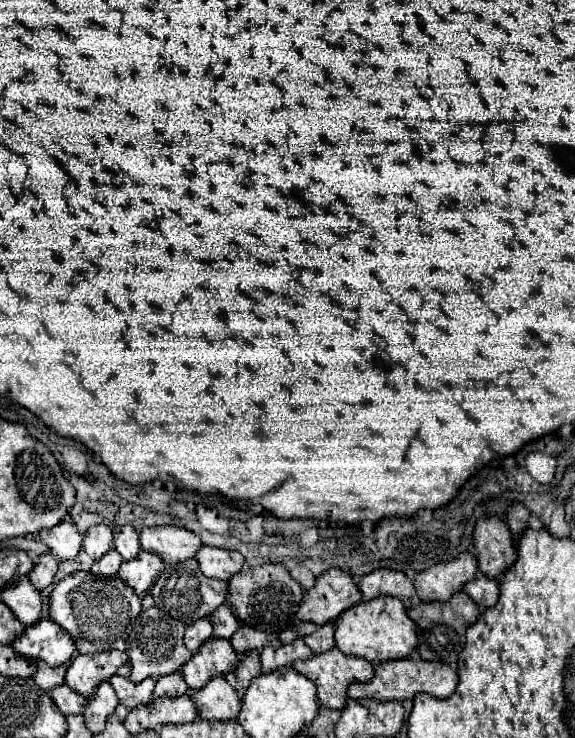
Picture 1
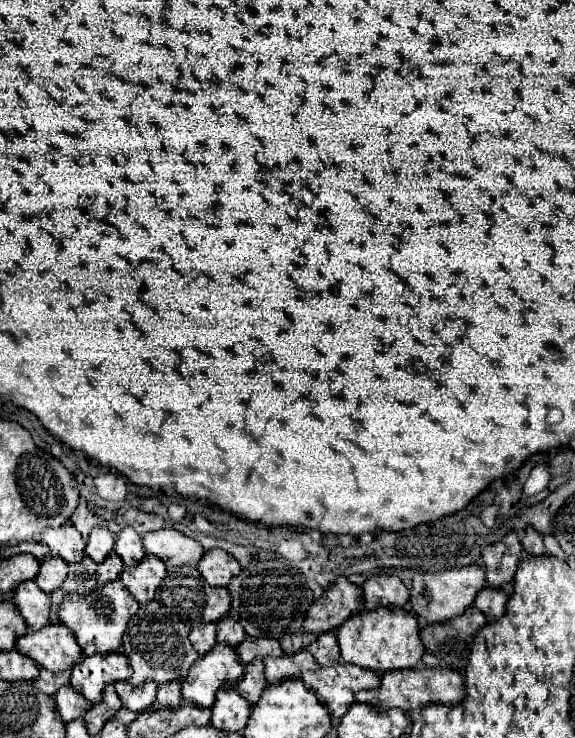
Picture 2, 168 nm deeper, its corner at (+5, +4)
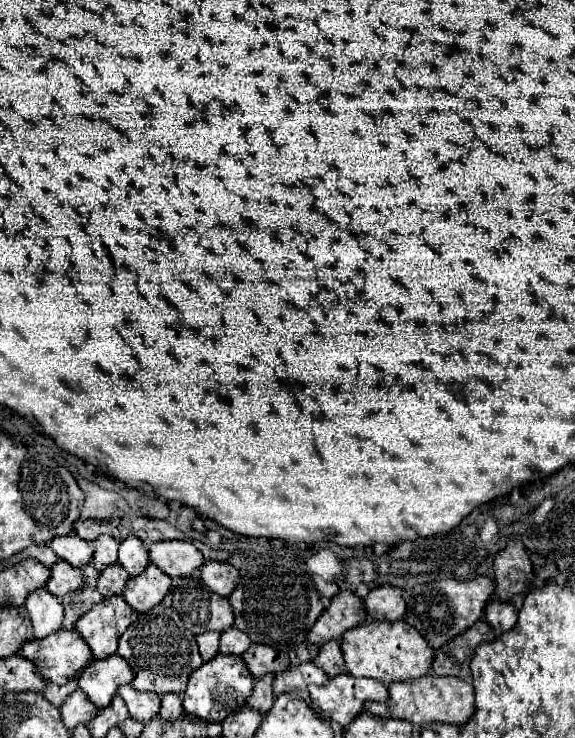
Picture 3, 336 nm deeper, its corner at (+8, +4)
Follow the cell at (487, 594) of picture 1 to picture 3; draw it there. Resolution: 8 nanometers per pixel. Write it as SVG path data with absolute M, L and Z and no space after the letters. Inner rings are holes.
M490 600L484 610L486 622L500 634L510 630L516 624L516 610L512 602L500 602L500 600Z

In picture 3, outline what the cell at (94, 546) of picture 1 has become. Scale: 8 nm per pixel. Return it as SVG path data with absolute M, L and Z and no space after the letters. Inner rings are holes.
M108 534L100 536L94 540L94 556L92 556L92 564L98 572L102 572L106 566L114 564L116 558L116 540Z

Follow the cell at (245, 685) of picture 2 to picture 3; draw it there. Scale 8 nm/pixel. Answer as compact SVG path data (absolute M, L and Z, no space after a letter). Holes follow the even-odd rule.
M266 674L262 678L256 680L256 686L252 690L252 694L248 696L246 704L250 708L256 708L260 714L266 714L274 702L274 692L272 692L272 674Z

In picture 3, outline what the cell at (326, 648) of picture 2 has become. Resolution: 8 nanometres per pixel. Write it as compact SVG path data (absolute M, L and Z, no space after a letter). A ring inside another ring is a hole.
M332 640L332 642L326 642L324 646L320 646L318 656L312 662L316 666L320 666L330 678L334 674L344 674L346 672L346 666L344 666L344 658L342 658L338 640Z

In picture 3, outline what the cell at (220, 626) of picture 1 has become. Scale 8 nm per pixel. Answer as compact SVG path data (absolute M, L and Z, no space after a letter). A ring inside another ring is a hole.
M236 626L224 630L220 636L220 652L222 654L242 656L244 650L248 650L248 646L250 646L250 638L242 630L238 630Z

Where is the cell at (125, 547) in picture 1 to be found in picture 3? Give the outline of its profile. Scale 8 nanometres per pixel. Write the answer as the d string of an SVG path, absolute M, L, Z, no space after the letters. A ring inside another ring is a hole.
M128 536L124 542L120 542L118 562L126 568L126 572L130 576L138 576L150 564L148 562L148 548L144 546L144 542L140 538Z

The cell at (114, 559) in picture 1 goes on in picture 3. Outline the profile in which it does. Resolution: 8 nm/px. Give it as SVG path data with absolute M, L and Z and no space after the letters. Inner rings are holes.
M110 564L106 570L100 572L98 580L96 580L96 586L98 586L98 592L106 598L106 596L112 596L112 594L122 594L122 588L128 580L128 572L120 566L120 564Z

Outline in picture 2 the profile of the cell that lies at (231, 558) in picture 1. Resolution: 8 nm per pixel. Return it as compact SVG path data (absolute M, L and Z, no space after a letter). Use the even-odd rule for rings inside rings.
M213 548L213 550L205 552L201 562L197 564L197 570L207 580L209 586L223 586L225 588L231 582L231 578L241 572L241 566L225 550Z

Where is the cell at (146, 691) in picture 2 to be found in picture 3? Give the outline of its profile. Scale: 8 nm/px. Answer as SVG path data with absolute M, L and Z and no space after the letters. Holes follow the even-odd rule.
M120 686L118 694L124 698L130 716L138 722L148 722L148 718L158 714L160 708L160 696L152 692L136 692L132 686Z

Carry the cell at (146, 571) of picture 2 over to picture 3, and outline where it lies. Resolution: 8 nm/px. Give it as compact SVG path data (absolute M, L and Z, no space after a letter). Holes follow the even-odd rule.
M148 564L140 576L134 576L126 582L122 596L136 612L148 612L152 606L164 600L170 586L172 580L162 574L162 570L156 570L156 566Z

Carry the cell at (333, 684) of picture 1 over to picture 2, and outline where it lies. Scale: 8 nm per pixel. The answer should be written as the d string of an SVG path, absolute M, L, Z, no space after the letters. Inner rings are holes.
M337 664L317 672L303 672L301 680L335 718L341 718L351 708L355 702L355 692L375 690L381 682L373 670L351 664Z

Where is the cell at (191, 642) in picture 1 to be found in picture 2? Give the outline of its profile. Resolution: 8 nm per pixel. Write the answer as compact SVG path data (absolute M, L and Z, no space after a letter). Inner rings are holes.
M211 622L197 626L191 630L189 638L191 638L191 644L195 646L195 650L203 656L217 644L217 626L213 626Z

